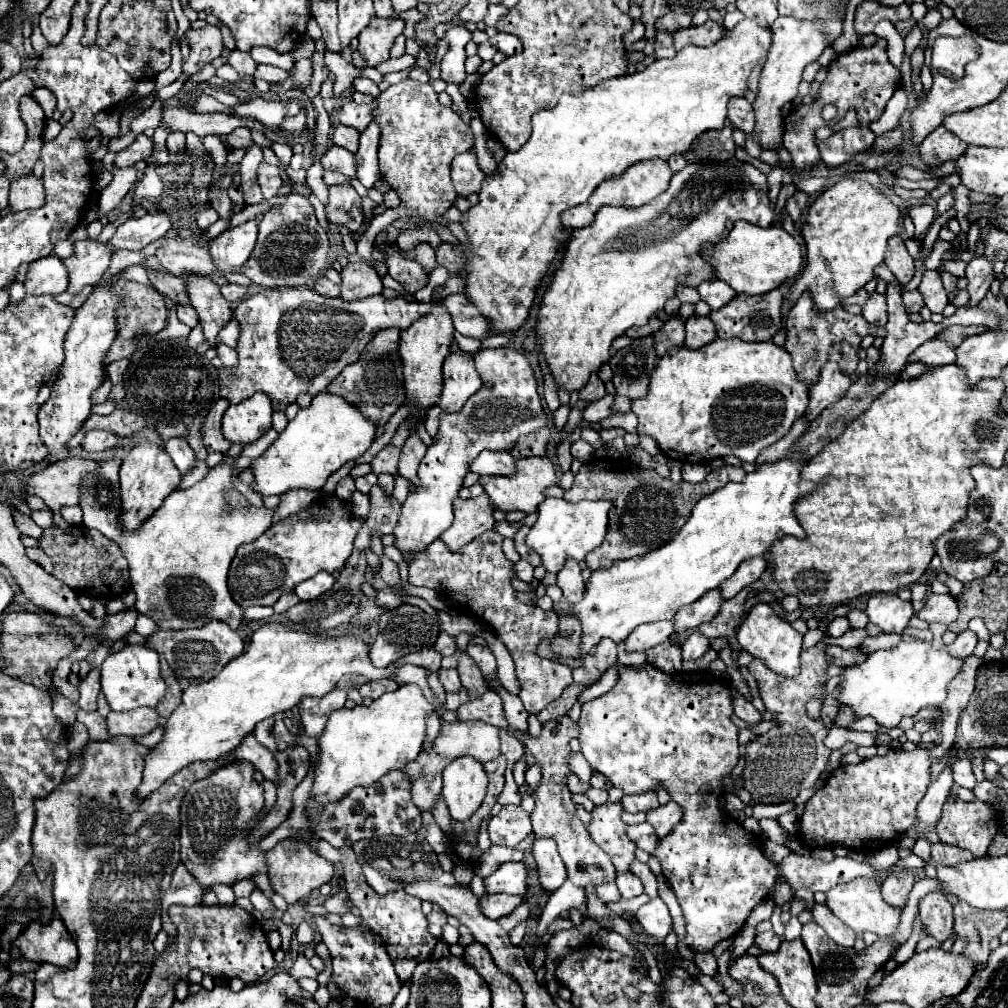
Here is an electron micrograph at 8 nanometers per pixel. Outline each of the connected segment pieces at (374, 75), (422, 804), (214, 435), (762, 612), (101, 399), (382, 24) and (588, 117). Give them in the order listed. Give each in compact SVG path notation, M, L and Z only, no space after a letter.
M325 52L325 64L327 64L327 68L331 70L331 76L333 76L333 80L337 82L335 86L333 86L333 96L338 98L349 86L351 86L351 82L355 80L355 78L359 78L359 76L365 76L365 78L371 78L373 82L381 82L383 80L383 76L375 70L375 68L357 68L357 66L353 66L345 56L341 56L341 54L327 54Z
M473 720L473 722L455 722L455 724L443 724L441 732L437 736L437 740L433 742L433 750L431 752L421 752L413 762L409 762L405 766L405 772L411 778L411 794L413 794L413 802L417 804L417 808L423 810L431 810L437 796L441 794L441 772L443 768L453 762L459 756L471 756L477 762L485 764L493 758L497 758L499 752L499 730L497 726L489 726L487 722L481 720Z
M219 398L219 402L209 410L209 414L203 422L201 434L203 434L203 446L207 448L207 452L213 452L213 450L227 452L231 446L231 442L221 432L221 418L223 418L223 412L227 410L227 406L229 406L229 400Z
M757 602L749 610L747 620L743 620L739 626L737 640L743 650L753 654L755 658L761 658L773 672L777 672L781 676L797 676L799 674L799 668L801 668L799 656L803 650L803 634L799 634L791 626L791 622L777 616L767 602Z
M111 380L105 381L94 393L92 396L93 404L101 404L104 403L107 398L109 393L111 392L112 389L112 382Z
M375 16L373 22L359 34L359 52L367 60L369 66L377 66L379 62L389 58L389 50L395 38L403 34L403 20L401 18L379 18Z
M745 18L713 46L685 46L671 60L661 58L649 64L643 72L611 78L579 98L565 94L555 108L539 110L533 114L533 134L527 144L503 158L495 176L483 182L479 204L465 212L461 224L467 232L469 244L459 242L459 246L451 246L441 242L437 248L437 262L451 274L461 272L465 276L467 298L477 304L483 316L493 320L495 332L519 330L529 316L541 276L557 256L559 242L565 242L567 238L559 214L565 208L587 202L597 184L605 178L619 176L631 164L649 158L667 160L675 152L687 152L691 142L705 130L721 128L727 120L729 98L745 96L749 90L747 80L753 68L767 60L769 46L771 30L759 26L757 18Z

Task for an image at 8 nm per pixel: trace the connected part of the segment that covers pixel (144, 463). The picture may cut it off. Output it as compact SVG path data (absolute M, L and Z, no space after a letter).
M141 442L133 446L123 458L119 476L121 476L121 500L123 500L121 526L129 530L139 528L181 482L181 474L177 466L173 466L173 460L169 458L167 450L155 442Z

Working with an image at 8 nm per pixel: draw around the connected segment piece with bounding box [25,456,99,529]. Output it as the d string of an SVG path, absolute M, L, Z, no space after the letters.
M67 456L51 462L45 470L35 472L27 482L27 494L39 496L51 510L53 523L63 529L71 527L66 521L60 521L61 506L77 506L81 500L81 480L85 474L97 472L99 462L89 458Z

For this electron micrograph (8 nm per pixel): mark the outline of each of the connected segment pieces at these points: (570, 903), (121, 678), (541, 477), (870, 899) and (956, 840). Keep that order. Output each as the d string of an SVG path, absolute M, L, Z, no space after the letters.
M569 878L563 882L561 888L557 888L549 902L545 904L543 908L543 914L539 918L539 924L537 924L537 938L535 938L535 948L539 948L543 944L543 936L547 932L547 928L551 926L551 922L561 914L561 912L567 912L567 910L579 910L585 918L587 918L587 904L585 904L585 890L581 886L575 886Z
M125 644L101 664L101 688L113 710L157 706L157 702L165 696L165 682L159 674L159 654L147 646Z
M525 458L525 460L517 460L515 476L481 476L479 484L483 484L495 508L505 510L505 512L521 510L525 514L533 514L537 506L545 500L545 490L557 484L557 474L549 458Z
M855 878L847 884L837 884L831 890L827 890L825 896L827 896L825 904L829 906L829 910L841 922L845 922L849 928L853 928L857 934L863 934L865 930L871 930L877 936L891 936L895 932L897 924L899 924L901 910L883 902L879 886L875 884L873 878Z
M949 798L943 806L943 814L937 822L937 836L945 844L955 844L959 848L971 850L977 858L987 854L987 848L993 840L993 836L1003 828L1003 822L999 818L999 812L981 800L975 802L963 802L963 800L953 800Z

